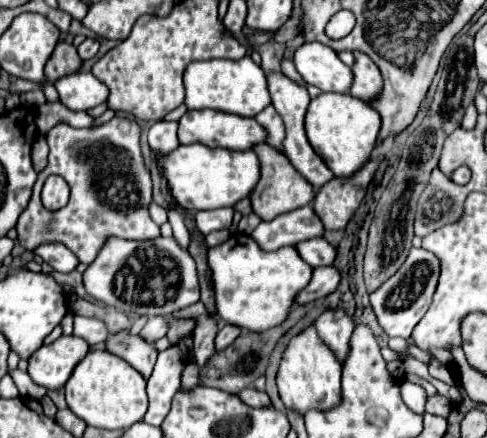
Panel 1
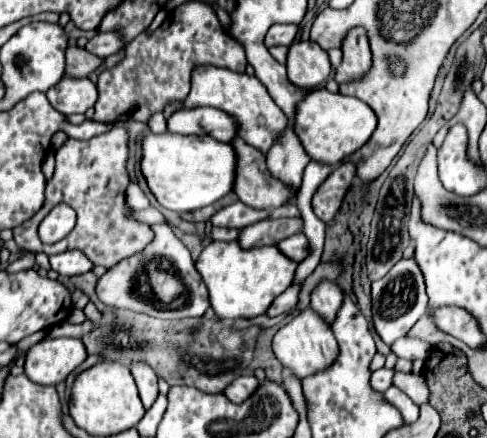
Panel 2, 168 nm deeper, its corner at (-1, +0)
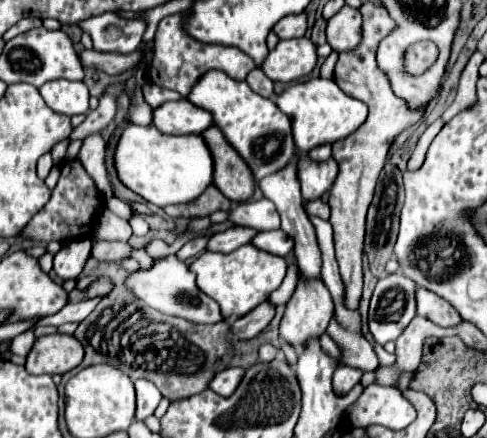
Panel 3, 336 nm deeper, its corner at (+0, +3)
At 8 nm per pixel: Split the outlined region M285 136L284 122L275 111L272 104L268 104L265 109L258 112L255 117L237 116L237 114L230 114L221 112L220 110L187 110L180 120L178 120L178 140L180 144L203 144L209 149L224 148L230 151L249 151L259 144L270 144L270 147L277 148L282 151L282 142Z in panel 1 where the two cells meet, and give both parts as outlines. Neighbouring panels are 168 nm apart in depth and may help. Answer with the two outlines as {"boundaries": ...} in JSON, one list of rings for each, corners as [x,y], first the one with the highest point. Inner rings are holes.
{"boundaries":[[[[268,104],[254,118],[257,119],[257,123],[261,124],[261,127],[265,128],[267,135],[266,144],[270,144],[270,147],[282,151],[282,142],[285,136],[284,122],[279,113],[275,111],[273,105]]],[[[187,110],[178,120],[180,144],[203,144],[209,149],[224,148],[230,151],[249,151],[267,142],[266,131],[254,117],[237,116],[220,110]]]]}

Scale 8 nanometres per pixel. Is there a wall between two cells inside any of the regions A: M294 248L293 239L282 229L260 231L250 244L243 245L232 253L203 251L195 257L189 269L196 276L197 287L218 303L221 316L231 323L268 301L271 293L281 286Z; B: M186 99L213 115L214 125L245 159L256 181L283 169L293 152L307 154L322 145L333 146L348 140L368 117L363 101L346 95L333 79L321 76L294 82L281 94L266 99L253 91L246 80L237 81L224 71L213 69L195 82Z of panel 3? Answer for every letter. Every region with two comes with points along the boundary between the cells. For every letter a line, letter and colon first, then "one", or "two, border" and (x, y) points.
A: two, border (250, 244), (252, 243), (267, 252), (287, 259)
B: two, border (273, 97), (272, 99), (276, 106), (290, 121), (291, 134), (296, 151)

